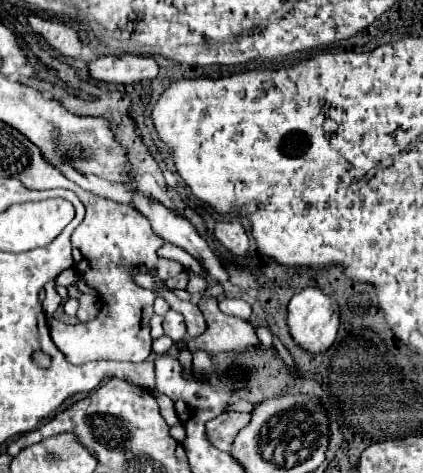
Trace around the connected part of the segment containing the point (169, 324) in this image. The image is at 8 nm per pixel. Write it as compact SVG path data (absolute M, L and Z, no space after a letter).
M170 311L170 313L164 317L164 333L166 333L172 341L176 341L176 343L184 339L186 329L184 329L184 319L180 317L180 313Z

